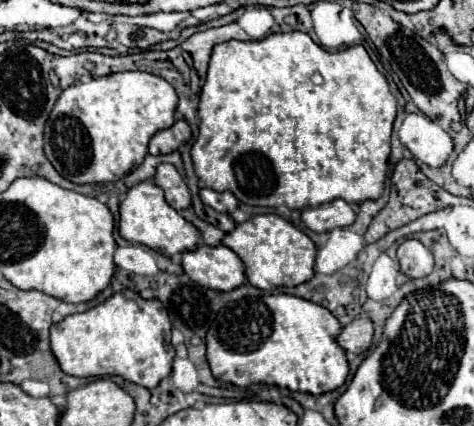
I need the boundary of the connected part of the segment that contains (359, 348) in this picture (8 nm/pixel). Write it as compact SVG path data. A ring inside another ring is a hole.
M364 314L352 320L348 326L344 326L338 336L338 344L346 352L356 352L356 354L366 352L372 346L372 340L374 340L374 324Z

